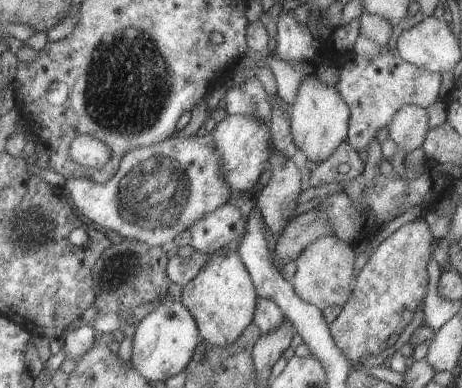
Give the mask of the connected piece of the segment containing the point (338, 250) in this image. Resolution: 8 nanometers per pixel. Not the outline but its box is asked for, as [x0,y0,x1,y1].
[291,236,354,311]

